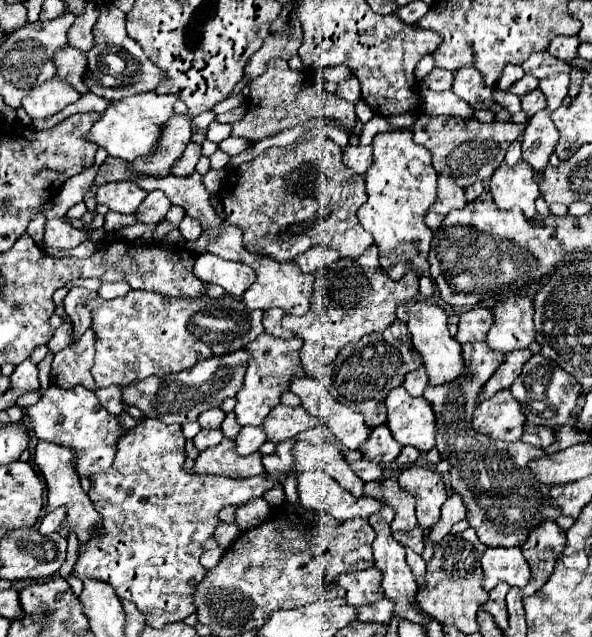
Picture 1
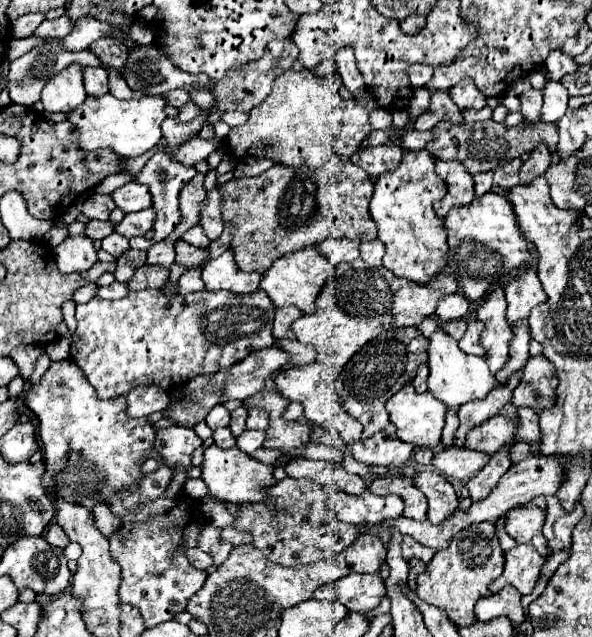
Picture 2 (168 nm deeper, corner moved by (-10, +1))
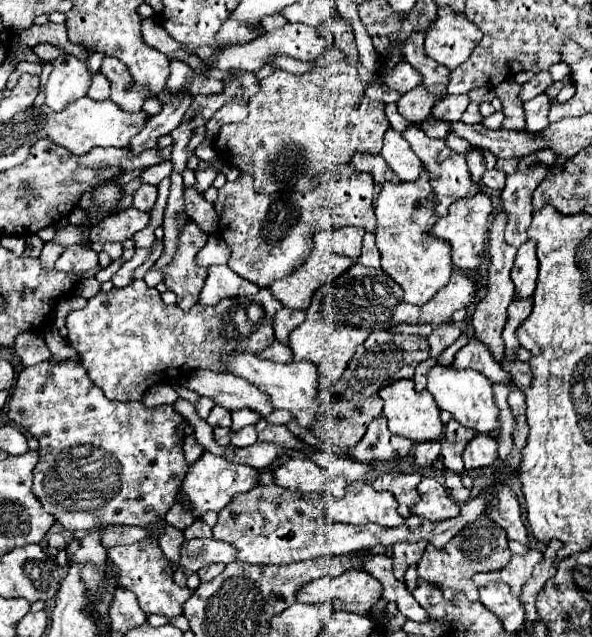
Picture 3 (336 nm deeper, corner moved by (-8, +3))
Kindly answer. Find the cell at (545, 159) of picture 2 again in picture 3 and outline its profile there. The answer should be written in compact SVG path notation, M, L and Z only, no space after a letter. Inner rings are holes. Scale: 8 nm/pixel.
M530 165L530 169L508 175L502 191L502 205L508 215L506 241L508 245L520 247L526 241L526 229L532 221L532 193L542 183L550 167Z

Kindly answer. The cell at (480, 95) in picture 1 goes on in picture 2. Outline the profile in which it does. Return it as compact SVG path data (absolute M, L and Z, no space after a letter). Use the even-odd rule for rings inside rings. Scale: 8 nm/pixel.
M464 79L464 83L458 83L456 87L452 87L452 91L448 91L448 95L462 111L464 109L482 109L486 105L484 95L480 95L480 91L476 91L476 87L472 87L470 79Z

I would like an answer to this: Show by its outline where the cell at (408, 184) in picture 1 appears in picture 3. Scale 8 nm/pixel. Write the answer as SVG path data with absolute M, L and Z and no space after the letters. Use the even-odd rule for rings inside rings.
M426 171L416 181L382 185L380 195L374 201L374 211L376 211L376 219L378 219L376 245L382 255L382 269L404 289L406 301L410 301L414 305L424 305L426 301L432 299L434 293L438 293L448 283L448 277L452 273L450 243L442 241L430 233L438 215L434 213L434 189L430 189L430 179L426 177Z

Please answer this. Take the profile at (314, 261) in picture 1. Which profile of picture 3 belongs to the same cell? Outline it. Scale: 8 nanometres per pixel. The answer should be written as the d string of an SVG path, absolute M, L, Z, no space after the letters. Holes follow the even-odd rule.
M342 227L342 229L330 233L330 249L334 249L334 253L338 253L338 255L358 261L360 251L362 251L362 237L364 237L362 229Z

